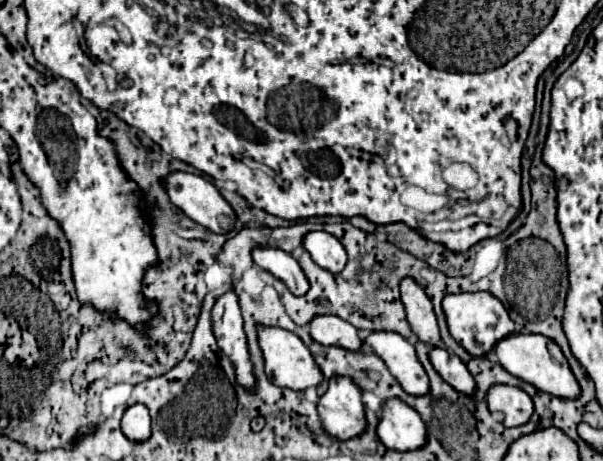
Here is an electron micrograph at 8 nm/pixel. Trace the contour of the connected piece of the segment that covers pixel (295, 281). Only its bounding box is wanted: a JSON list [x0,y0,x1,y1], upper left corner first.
[251,246,309,296]

